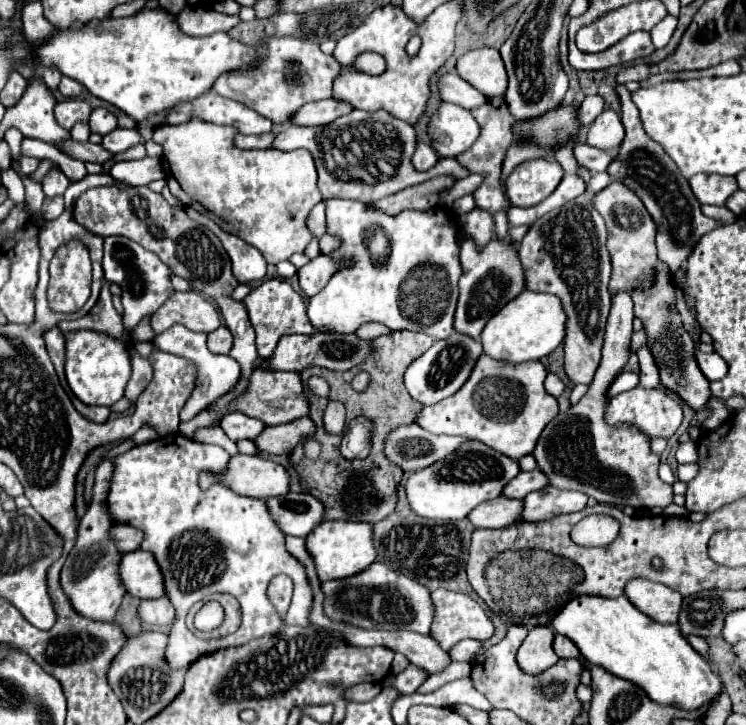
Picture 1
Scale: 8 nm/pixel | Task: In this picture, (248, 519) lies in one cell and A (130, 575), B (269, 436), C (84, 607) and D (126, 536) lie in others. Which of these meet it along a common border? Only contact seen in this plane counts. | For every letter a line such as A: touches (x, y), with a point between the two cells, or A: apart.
A: touches (158, 566)
B: apart
C: touches (107, 494)
D: touches (132, 528)

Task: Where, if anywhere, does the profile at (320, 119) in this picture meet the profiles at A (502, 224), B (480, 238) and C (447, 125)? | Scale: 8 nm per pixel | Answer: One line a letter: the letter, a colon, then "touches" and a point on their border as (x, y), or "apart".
A: apart
B: apart
C: apart

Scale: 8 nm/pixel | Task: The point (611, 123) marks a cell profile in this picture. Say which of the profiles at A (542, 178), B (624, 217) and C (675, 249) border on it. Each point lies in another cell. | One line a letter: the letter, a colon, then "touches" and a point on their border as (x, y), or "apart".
A: apart
B: apart
C: touches (623, 129)

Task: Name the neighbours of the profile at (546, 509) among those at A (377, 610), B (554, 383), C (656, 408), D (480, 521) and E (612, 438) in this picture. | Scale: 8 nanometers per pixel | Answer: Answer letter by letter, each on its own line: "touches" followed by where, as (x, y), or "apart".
A: apart
B: apart
C: apart
D: touches (520, 511)
E: touches (569, 489)

